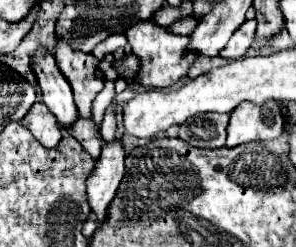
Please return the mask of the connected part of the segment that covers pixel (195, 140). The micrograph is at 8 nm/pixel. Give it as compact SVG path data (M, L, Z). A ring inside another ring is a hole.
M207 112L179 126L179 138L195 148L223 148L229 114Z

